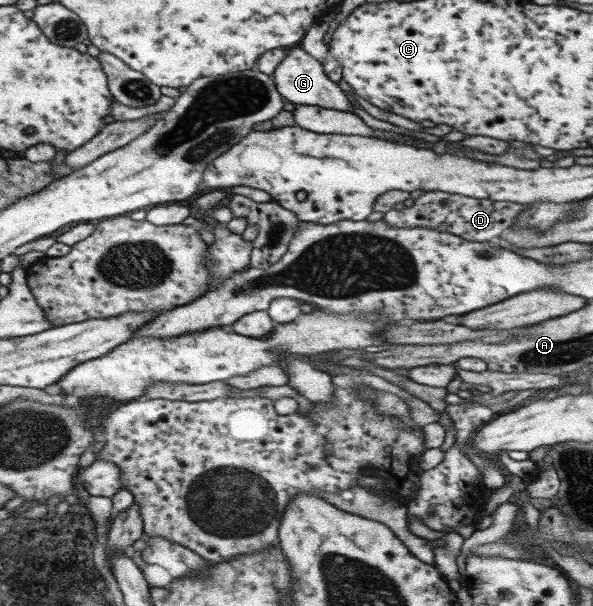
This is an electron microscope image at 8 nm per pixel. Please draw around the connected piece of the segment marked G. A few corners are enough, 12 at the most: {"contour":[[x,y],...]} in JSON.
{"contour":[[286,49],[272,74],[284,99],[354,112],[323,64]]}

